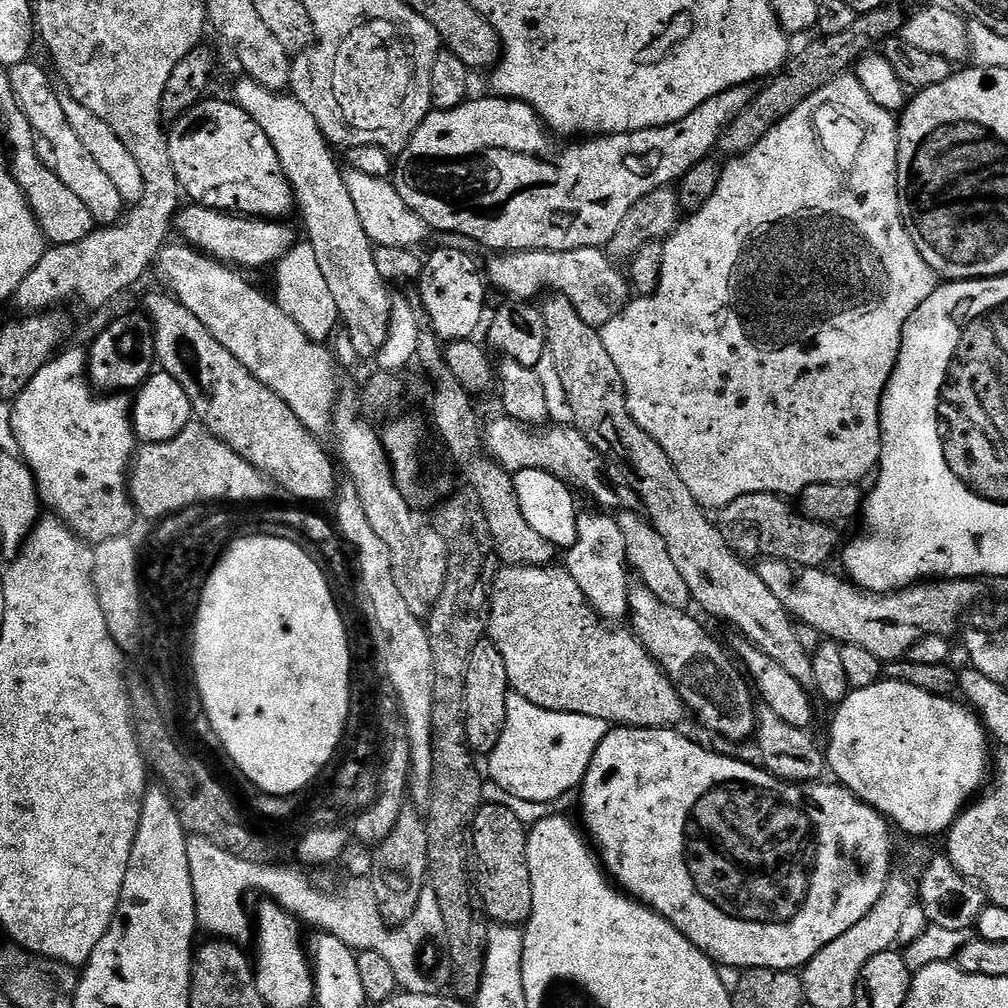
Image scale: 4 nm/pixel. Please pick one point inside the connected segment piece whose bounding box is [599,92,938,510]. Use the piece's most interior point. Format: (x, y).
(759, 365)

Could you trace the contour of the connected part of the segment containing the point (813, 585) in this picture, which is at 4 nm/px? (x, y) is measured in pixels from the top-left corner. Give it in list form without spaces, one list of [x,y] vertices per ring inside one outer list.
[[[761,560],[758,571],[762,582],[766,582],[774,598],[778,598],[778,602],[782,602],[782,606],[786,606],[788,613],[799,623],[814,626],[823,639],[834,640],[841,646],[862,646],[862,650],[874,654],[874,658],[881,662],[903,661],[912,647],[927,636],[955,637],[955,632],[957,631],[957,635],[961,631],[962,621],[969,609],[985,599],[984,588],[980,585],[983,583],[979,579],[921,582],[902,592],[873,594],[865,592],[851,582],[845,582],[843,579],[840,581],[834,573],[824,568],[803,568],[785,560]]]

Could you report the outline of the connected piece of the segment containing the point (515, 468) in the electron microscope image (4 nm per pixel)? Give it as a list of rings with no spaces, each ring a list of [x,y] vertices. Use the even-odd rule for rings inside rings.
[[[503,414],[497,416],[497,420],[490,421],[488,426],[486,424],[482,439],[488,455],[507,472],[513,474],[522,470],[548,472],[573,489],[581,488],[596,503],[593,505],[612,514],[619,511],[635,512],[640,508],[640,500],[628,487],[617,483],[608,467],[608,461],[602,454],[598,454],[594,446],[590,446],[590,442],[586,442],[584,435],[574,426],[529,426],[514,422]]]

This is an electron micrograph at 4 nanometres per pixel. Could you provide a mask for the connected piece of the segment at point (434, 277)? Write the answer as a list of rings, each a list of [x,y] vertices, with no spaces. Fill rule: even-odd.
[[[440,248],[437,250],[436,253],[433,254],[432,257],[429,258],[428,256],[427,259],[423,261],[423,272],[421,273],[418,279],[418,286],[420,286],[420,300],[422,303],[424,303],[424,307],[422,307],[422,312],[427,317],[428,323],[431,324],[433,331],[436,332],[436,335],[438,335],[441,341],[451,342],[453,340],[471,340],[473,339],[473,337],[477,335],[475,332],[479,330],[480,323],[482,323],[481,328],[482,328],[482,325],[485,323],[485,320],[484,320],[484,284],[486,288],[486,280],[485,280],[485,277],[482,275],[481,269],[479,272],[479,270],[476,269],[475,262],[472,261],[471,258],[468,257],[467,254],[464,253],[463,250],[460,248]]]

